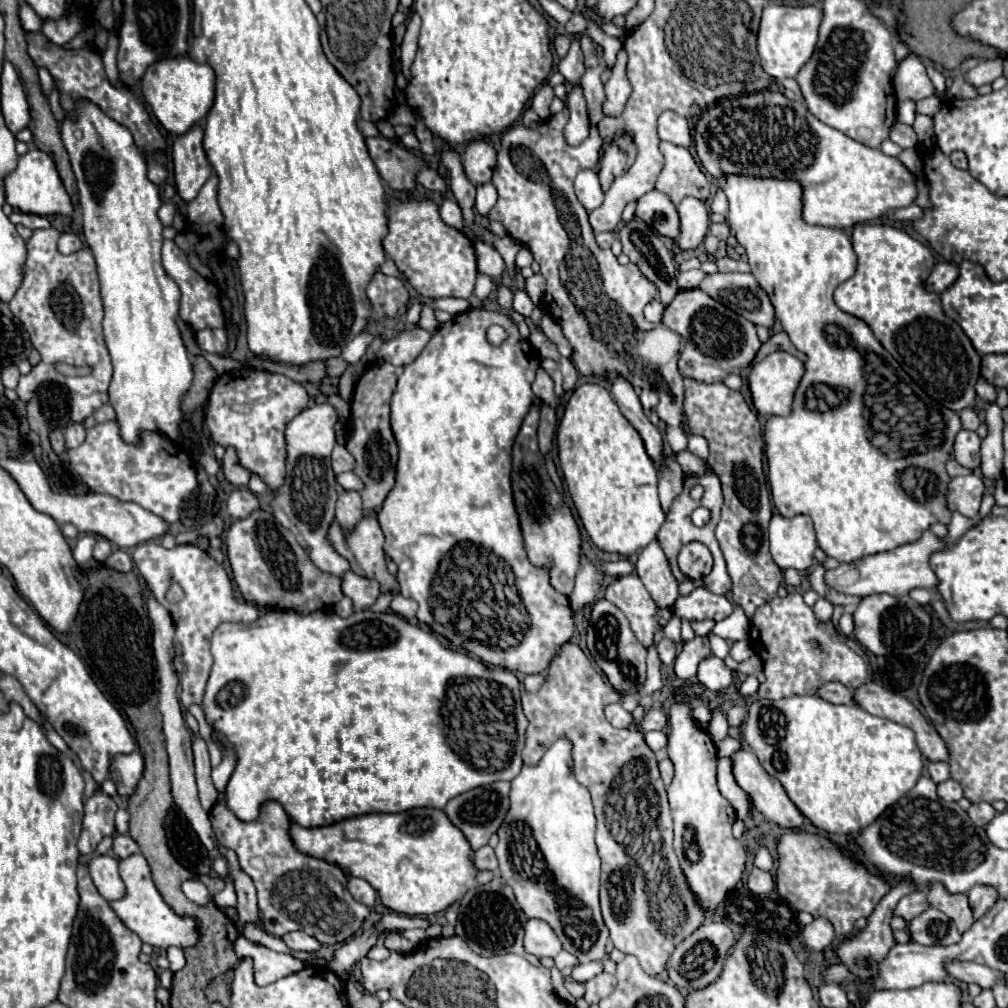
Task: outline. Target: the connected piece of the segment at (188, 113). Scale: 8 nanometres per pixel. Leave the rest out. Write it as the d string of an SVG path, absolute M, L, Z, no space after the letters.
M190 56L156 60L142 76L142 94L150 104L154 116L168 132L184 134L190 126L194 126L208 114L214 102L214 74L208 64L200 64Z

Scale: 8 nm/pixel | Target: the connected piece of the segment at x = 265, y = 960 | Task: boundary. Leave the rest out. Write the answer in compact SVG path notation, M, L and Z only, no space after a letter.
M242 936L234 942L234 950L240 960L242 958L254 960L254 970L256 970L254 978L256 978L256 984L260 984L260 986L272 984L292 972L300 972L306 966L304 960L294 958L292 954L280 954L266 946L256 946L254 942L250 942Z

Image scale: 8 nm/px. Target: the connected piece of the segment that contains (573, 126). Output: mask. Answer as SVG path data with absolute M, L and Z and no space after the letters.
M574 84L566 96L566 108L570 110L570 120L564 128L564 140L570 146L580 146L588 136L588 108L580 84Z

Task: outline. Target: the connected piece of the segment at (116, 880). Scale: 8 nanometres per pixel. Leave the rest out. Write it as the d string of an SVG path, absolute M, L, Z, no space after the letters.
M96 854L88 864L90 876L98 892L108 900L120 900L126 894L126 886L118 874L118 860L112 856Z

